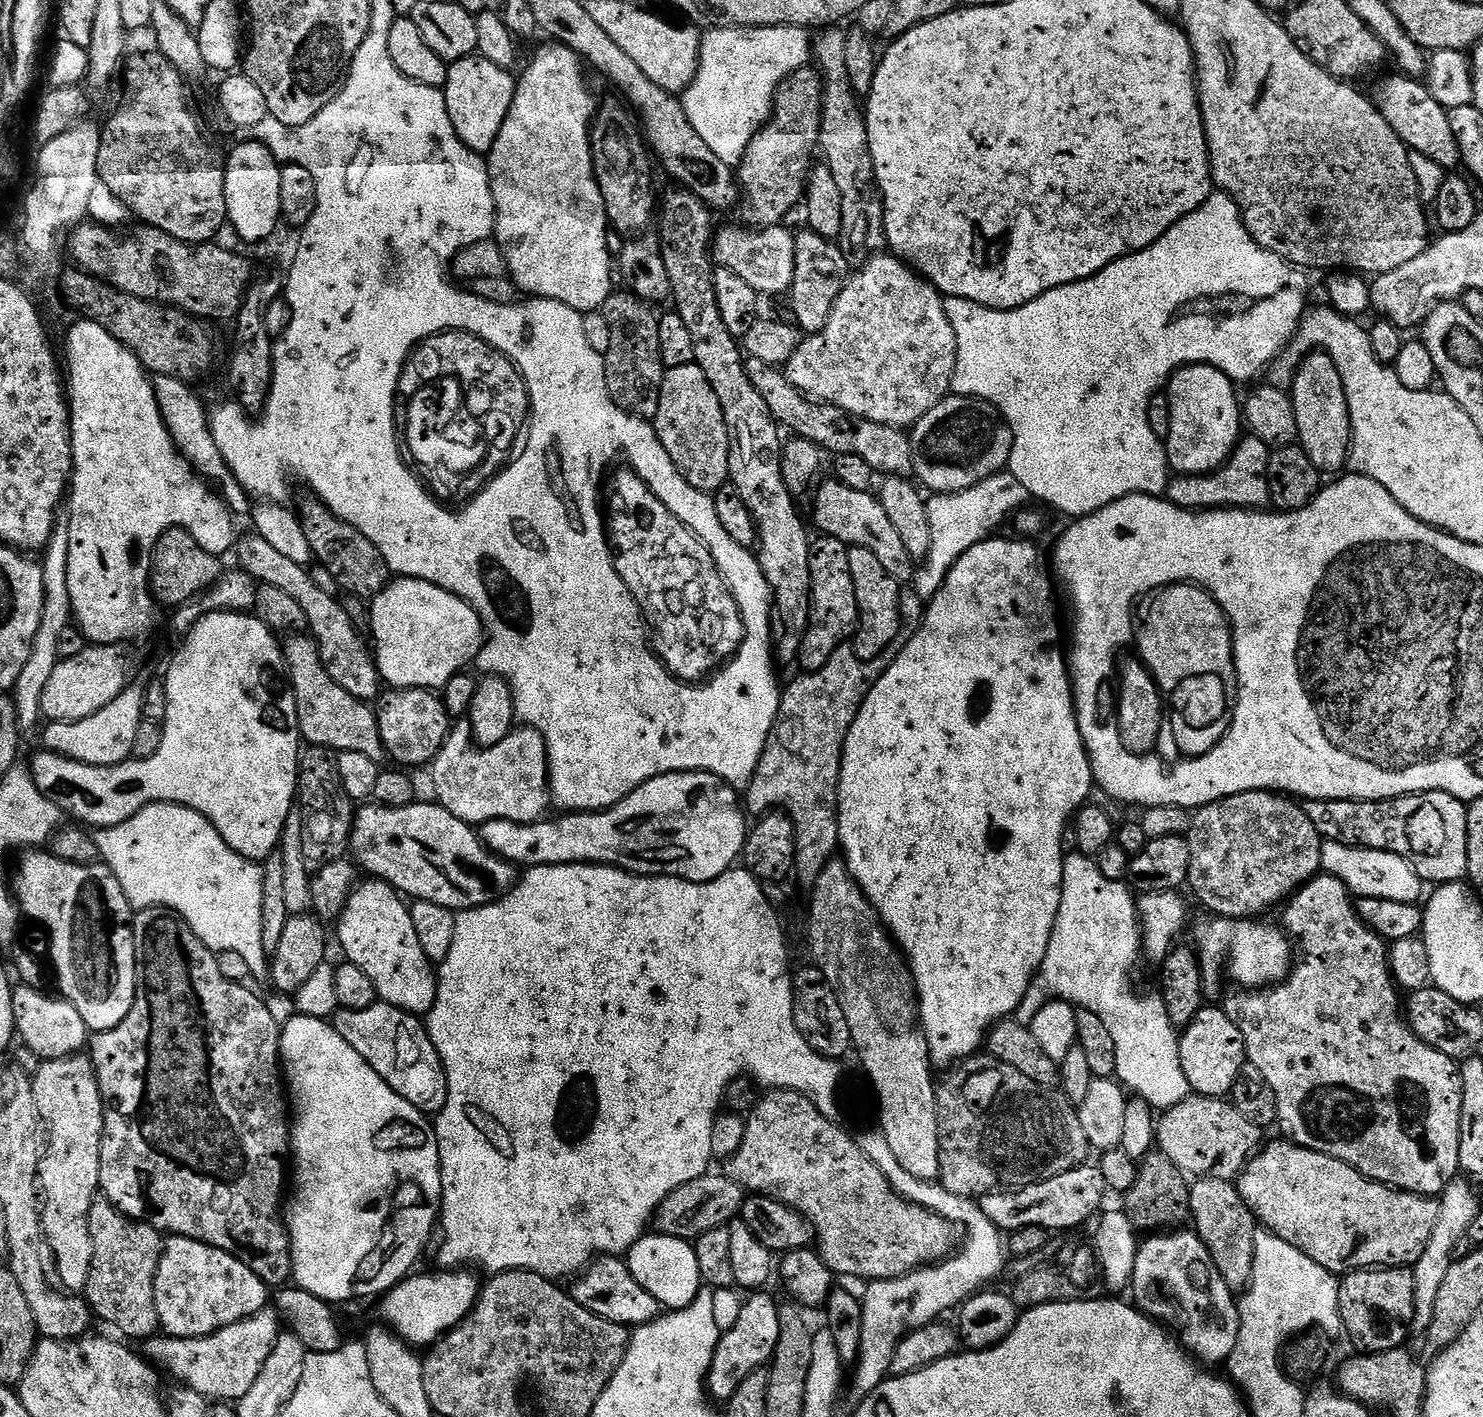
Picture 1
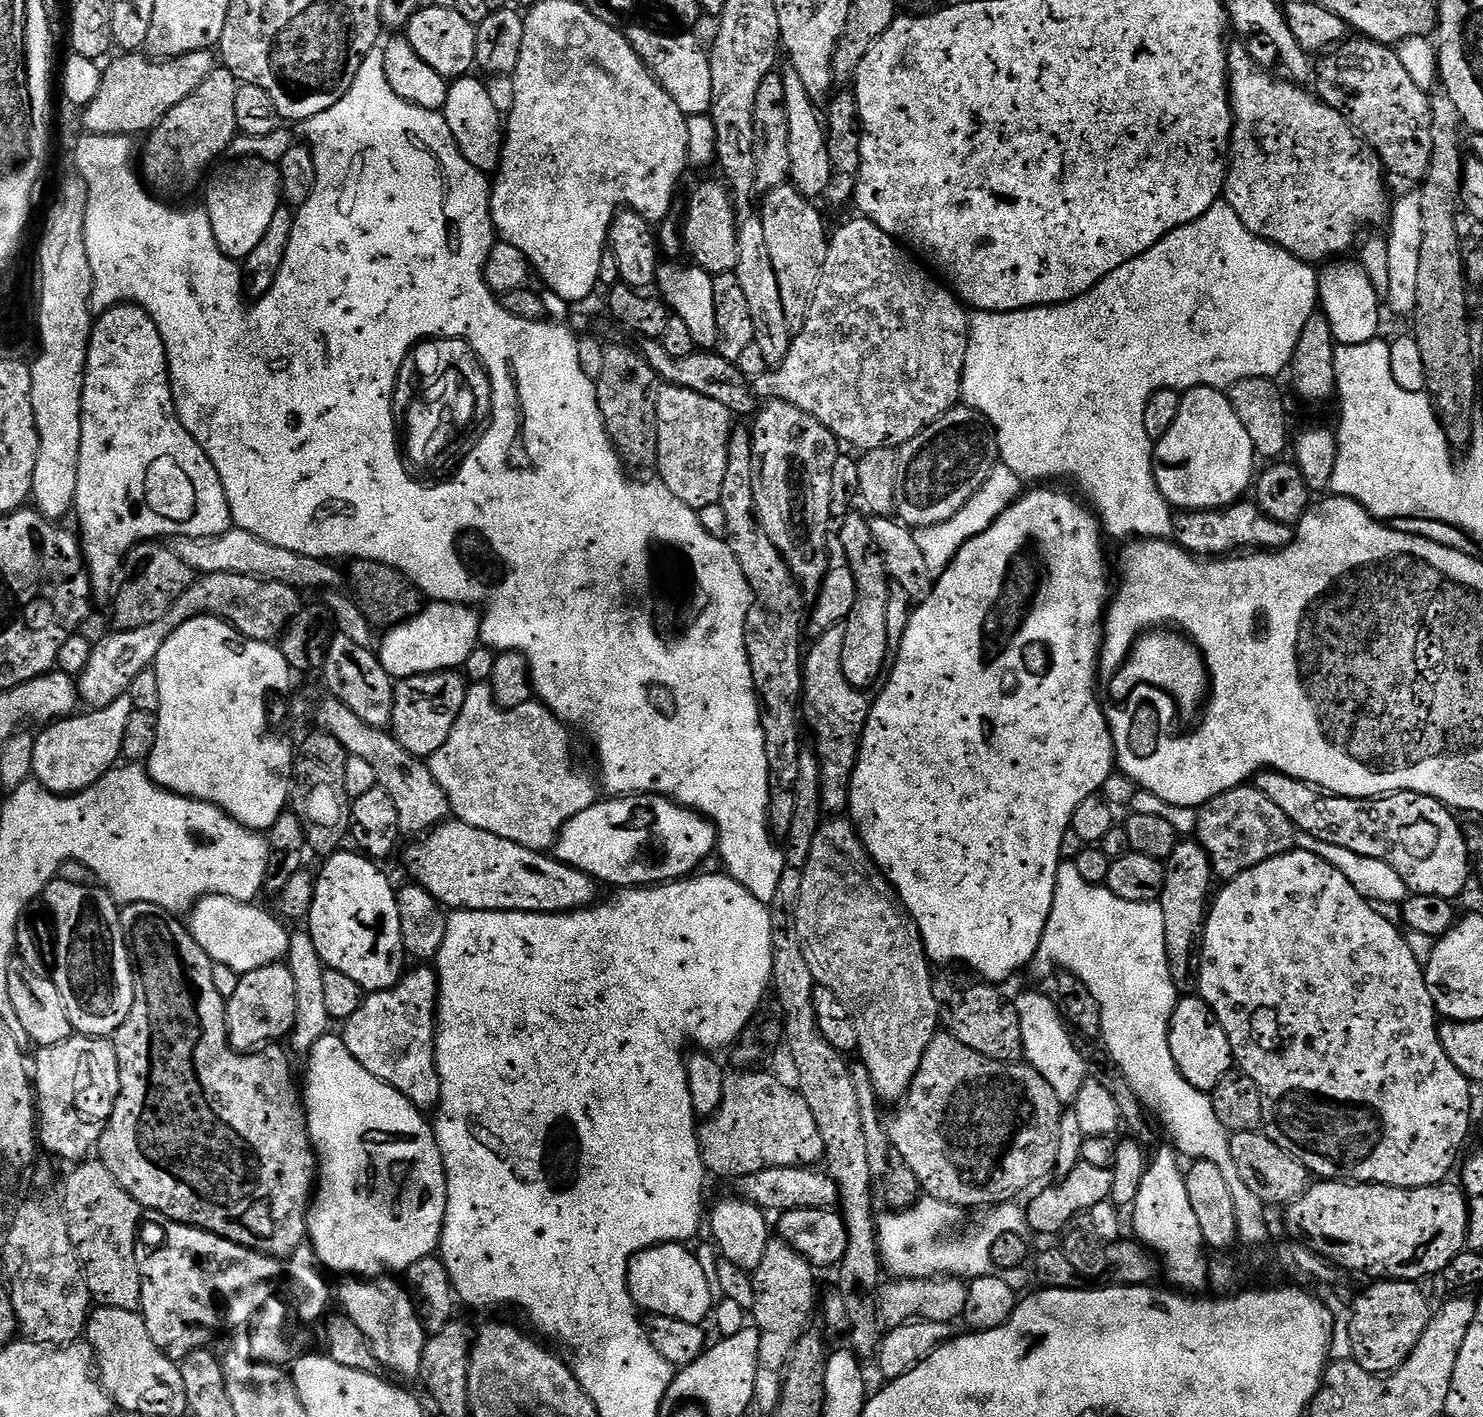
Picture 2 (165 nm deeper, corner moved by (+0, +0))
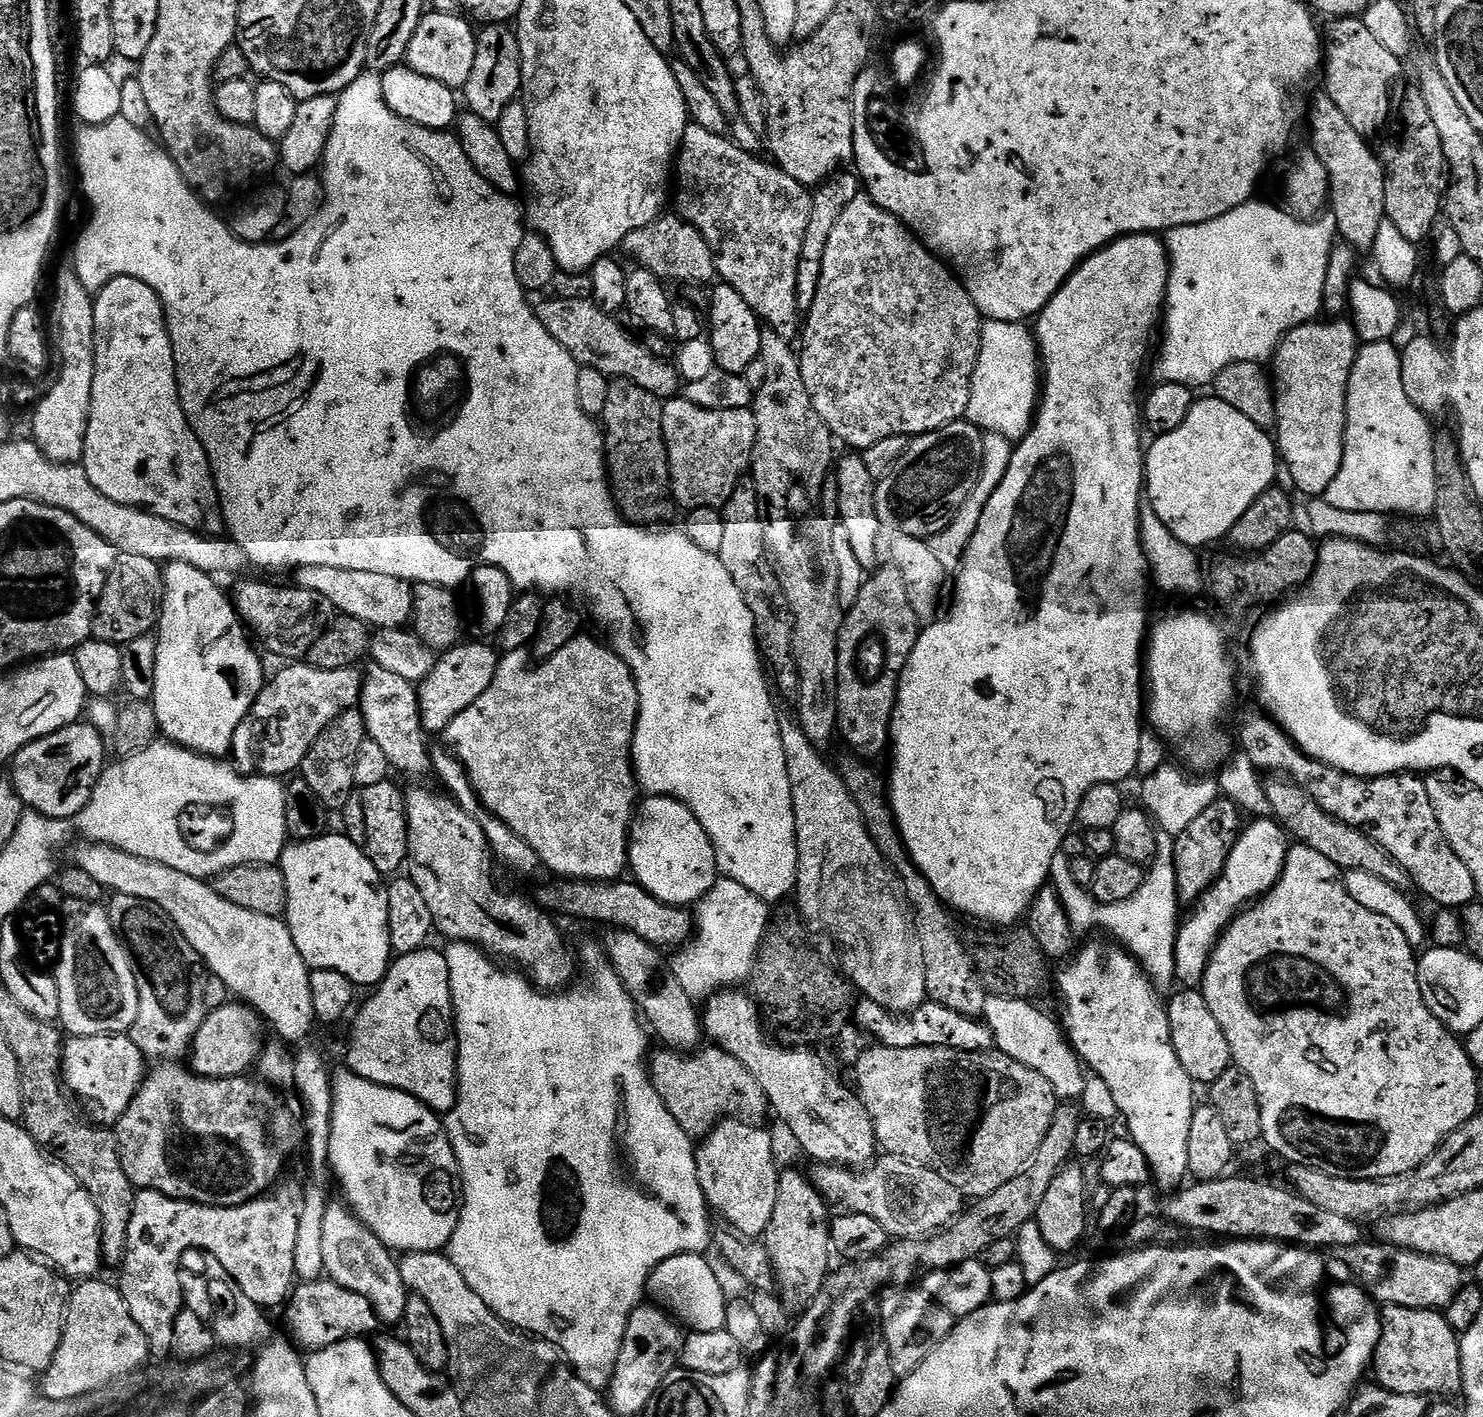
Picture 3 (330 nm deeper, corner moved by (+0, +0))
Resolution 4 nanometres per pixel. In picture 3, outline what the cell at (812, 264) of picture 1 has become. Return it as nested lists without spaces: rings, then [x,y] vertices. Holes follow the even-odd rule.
[[[689,123],[680,143],[674,165],[675,211],[700,231],[716,259],[716,274],[723,283],[734,286],[756,311],[767,327],[789,342],[802,332],[802,311],[798,304],[798,262],[802,242],[809,225],[813,193],[805,185],[794,182],[775,163],[763,164],[759,155],[742,150],[727,135],[710,134],[702,126]]]

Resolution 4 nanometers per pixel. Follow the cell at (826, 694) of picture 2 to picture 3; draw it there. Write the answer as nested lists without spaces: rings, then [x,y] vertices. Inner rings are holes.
[[[890,562],[885,563],[885,568],[877,567],[865,579],[862,594],[858,594],[854,606],[844,612],[837,640],[836,727],[839,739],[848,743],[852,751],[849,753],[860,758],[880,756],[883,752],[885,755],[890,744],[892,711],[896,709],[896,689],[921,631],[920,621],[914,610],[910,610],[910,598],[906,598],[906,578],[902,578],[902,570]],[[873,634],[884,642],[884,673],[877,680],[865,682],[856,671],[856,652],[860,643]]]

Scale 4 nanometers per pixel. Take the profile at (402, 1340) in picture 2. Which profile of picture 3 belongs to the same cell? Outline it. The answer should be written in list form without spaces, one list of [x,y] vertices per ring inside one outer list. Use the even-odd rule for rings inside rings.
[[[343,1202],[329,1203],[325,1210],[322,1223],[322,1255],[326,1266],[324,1267],[327,1279],[346,1290],[354,1290],[354,1294],[362,1294],[370,1306],[374,1306],[377,1316],[385,1325],[399,1325],[406,1314],[406,1302],[410,1295],[408,1288],[402,1282],[400,1265],[397,1257],[383,1244],[378,1237],[370,1231],[362,1221],[352,1213],[351,1208]]]

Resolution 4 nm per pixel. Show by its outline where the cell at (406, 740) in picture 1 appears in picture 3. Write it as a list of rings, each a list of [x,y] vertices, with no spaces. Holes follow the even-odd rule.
[[[461,642],[454,648],[449,648],[437,659],[436,665],[426,674],[426,678],[421,680],[416,689],[416,698],[420,707],[420,721],[425,733],[442,734],[466,710],[466,706],[474,706],[482,694],[490,687],[490,682],[494,682],[494,674],[500,665],[501,653],[496,650],[491,643],[468,644]]]

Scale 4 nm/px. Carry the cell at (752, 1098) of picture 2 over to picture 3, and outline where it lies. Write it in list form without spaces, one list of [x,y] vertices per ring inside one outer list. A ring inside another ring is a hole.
[[[708,1046],[691,1054],[671,1050],[653,1051],[650,1056],[650,1075],[654,1090],[662,1098],[666,1110],[674,1114],[674,1122],[693,1138],[709,1136],[722,1120],[739,1118],[749,1122],[759,1121],[763,1112],[769,1111],[768,1100],[762,1086],[734,1058],[719,1046]]]

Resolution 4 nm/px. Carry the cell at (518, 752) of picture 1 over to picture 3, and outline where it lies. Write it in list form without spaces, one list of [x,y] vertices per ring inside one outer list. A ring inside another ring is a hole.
[[[587,634],[575,636],[569,644],[562,646],[562,650],[558,650],[558,654],[548,660],[539,661],[535,665],[537,668],[532,668],[531,663],[533,664],[533,661],[523,647],[503,653],[498,670],[494,674],[494,682],[490,682],[486,694],[482,694],[482,698],[478,698],[474,706],[466,706],[466,710],[462,710],[462,714],[458,714],[454,722],[450,722],[448,729],[442,733],[443,739],[448,739],[447,747],[466,770],[481,804],[508,826],[518,838],[522,838],[534,850],[534,854],[538,854],[541,865],[547,871],[549,868],[550,871],[557,872],[560,878],[567,878],[569,881],[611,882],[621,879],[628,868],[628,834],[632,827],[634,809],[638,804],[638,785],[632,767],[632,735],[636,732],[640,703],[632,671],[607,643],[599,644]]]

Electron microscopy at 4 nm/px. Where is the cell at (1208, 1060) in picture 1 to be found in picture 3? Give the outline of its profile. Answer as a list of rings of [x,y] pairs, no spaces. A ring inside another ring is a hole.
[[[1180,990],[1180,993],[1166,1004],[1170,1034],[1174,1054],[1178,1054],[1178,1062],[1182,1062],[1182,1070],[1190,1074],[1197,1085],[1210,1086],[1228,1068],[1233,1067],[1230,1046],[1226,1042],[1226,1034],[1222,1034],[1222,1026],[1214,1019],[1210,1006],[1206,1006],[1206,998],[1200,990]]]

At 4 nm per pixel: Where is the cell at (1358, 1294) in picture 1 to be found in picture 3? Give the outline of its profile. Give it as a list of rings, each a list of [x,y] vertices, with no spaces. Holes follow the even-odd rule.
[[[1387,1306],[1380,1312],[1380,1341],[1376,1347],[1376,1353],[1372,1355],[1371,1371],[1376,1371],[1375,1383],[1394,1394],[1414,1394],[1415,1396],[1423,1396],[1425,1398],[1452,1398],[1452,1396],[1461,1391],[1464,1387],[1462,1382],[1462,1362],[1460,1361],[1460,1336],[1457,1331],[1452,1329],[1450,1322],[1447,1321],[1445,1313],[1440,1310],[1414,1310],[1406,1306]]]

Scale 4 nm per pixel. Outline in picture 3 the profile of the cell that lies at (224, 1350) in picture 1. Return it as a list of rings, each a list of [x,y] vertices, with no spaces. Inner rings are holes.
[[[327,1278],[297,1283],[286,1301],[287,1308],[287,1335],[297,1349],[308,1354],[321,1352],[343,1340],[371,1337],[382,1324],[374,1306],[362,1294],[354,1294],[354,1290],[346,1290]]]

